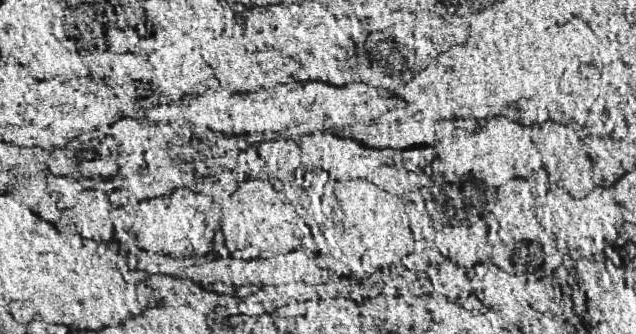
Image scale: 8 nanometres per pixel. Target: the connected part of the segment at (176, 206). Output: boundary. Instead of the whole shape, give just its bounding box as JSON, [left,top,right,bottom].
[128,187,220,257]

